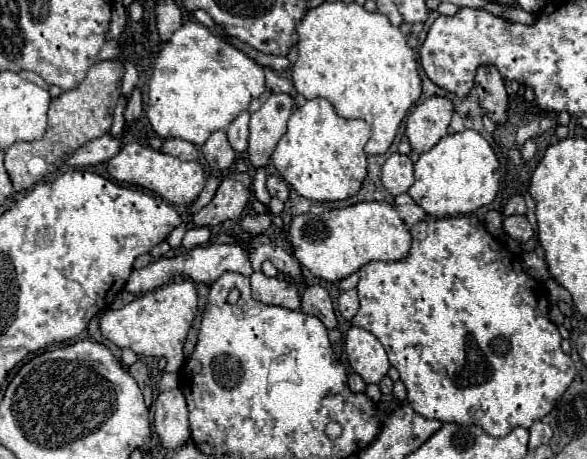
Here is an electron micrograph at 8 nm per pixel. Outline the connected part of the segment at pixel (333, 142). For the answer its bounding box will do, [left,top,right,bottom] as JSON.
[271,98,371,202]

